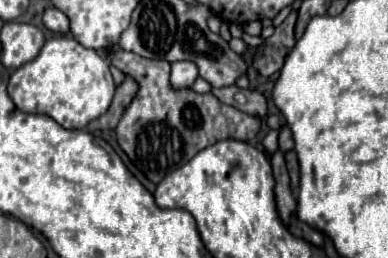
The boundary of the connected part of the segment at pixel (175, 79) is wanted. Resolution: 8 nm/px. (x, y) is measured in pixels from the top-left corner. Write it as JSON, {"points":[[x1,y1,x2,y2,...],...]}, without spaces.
{"points":[[176,61,172,63,172,87,192,87,198,77,198,67,192,61]]}

